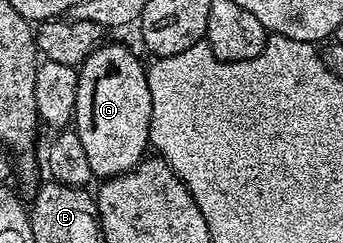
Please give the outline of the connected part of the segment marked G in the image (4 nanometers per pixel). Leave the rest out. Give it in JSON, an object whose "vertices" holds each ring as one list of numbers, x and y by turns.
{"vertices":[[100,44,78,66,78,99,74,128,78,139,82,139,82,148,90,158,90,171,96,179,107,179,132,172,141,161,145,160,150,149,148,132,152,118,152,104,145,62,140,62,124,45,108,44]]}

